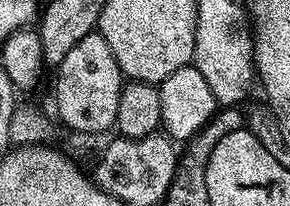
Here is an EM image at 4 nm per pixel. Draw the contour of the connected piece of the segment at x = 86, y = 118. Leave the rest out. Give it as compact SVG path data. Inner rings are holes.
M94 30L71 46L67 58L56 65L57 72L57 112L55 116L62 125L65 124L73 132L80 134L102 134L117 123L119 110L119 94L123 77L119 70L119 62L111 54L111 46Z

